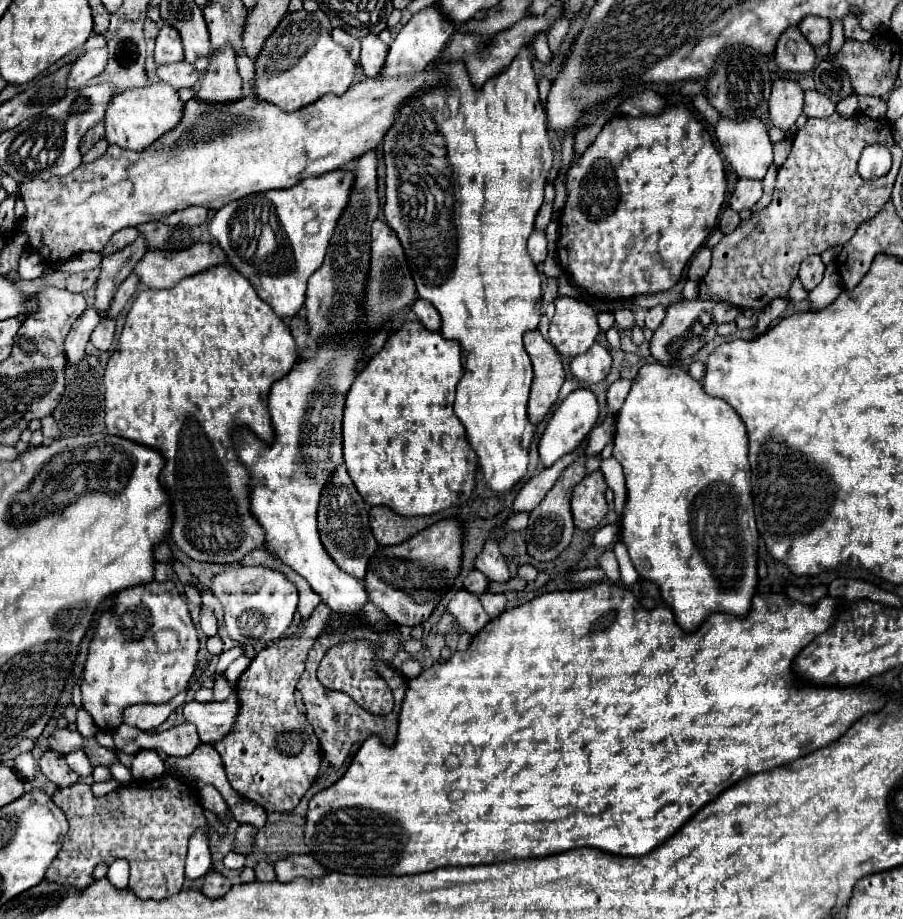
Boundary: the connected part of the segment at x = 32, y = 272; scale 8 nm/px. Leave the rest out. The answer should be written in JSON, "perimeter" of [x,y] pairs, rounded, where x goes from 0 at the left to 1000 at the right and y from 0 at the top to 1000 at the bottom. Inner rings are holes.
{"perimeter":[[[25,274],[23,285],[21,285],[21,300],[23,303],[43,303],[50,292],[50,283],[43,283],[37,274]]]}

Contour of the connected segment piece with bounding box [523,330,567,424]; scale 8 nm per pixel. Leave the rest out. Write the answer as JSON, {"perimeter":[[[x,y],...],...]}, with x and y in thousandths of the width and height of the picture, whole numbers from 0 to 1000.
{"perimeter":[[[597,359],[581,361],[581,381],[588,387],[588,396],[592,403],[588,431],[586,431],[586,453],[592,461],[604,453],[608,442],[617,435],[617,429],[628,413],[628,405],[621,392],[621,385],[615,381],[610,372],[606,372]]]}

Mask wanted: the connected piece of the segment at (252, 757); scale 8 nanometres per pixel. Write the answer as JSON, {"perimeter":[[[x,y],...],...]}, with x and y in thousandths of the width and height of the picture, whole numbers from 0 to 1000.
{"perimeter":[[[355,655],[322,692],[285,709],[276,727],[262,740],[265,777],[260,790],[236,810],[247,825],[256,857],[269,871],[278,871],[296,884],[324,884],[353,842],[355,810],[338,777],[329,773],[327,744],[338,729],[340,709],[367,675],[367,668],[367,662]]]}

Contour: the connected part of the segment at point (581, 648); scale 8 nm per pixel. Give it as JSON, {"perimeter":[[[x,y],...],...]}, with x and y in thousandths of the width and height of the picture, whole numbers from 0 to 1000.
{"perimeter":[[[666,633],[646,642],[595,649],[588,655],[559,664],[555,670],[546,672],[524,692],[533,699],[526,696],[515,709],[504,709],[499,718],[480,723],[477,733],[464,733],[453,740],[437,807],[424,810],[417,799],[411,799],[391,823],[384,840],[369,855],[342,871],[336,916],[342,921],[342,929],[360,947],[400,953],[449,953],[477,949],[491,942],[528,942],[604,934],[646,921],[681,927],[685,931],[712,931],[734,918],[739,910],[743,912],[781,875],[790,873],[818,849],[852,840],[887,825],[889,820],[903,818],[934,801],[951,779],[978,770],[980,762],[962,749],[894,749],[883,744],[876,736],[874,725],[878,716],[907,688],[914,688],[914,683],[920,681],[920,675],[920,649],[914,649],[905,657],[887,657],[867,651],[867,646],[836,646],[827,672],[787,668],[772,688],[761,692],[736,657],[714,664],[697,642],[681,635]]]}

